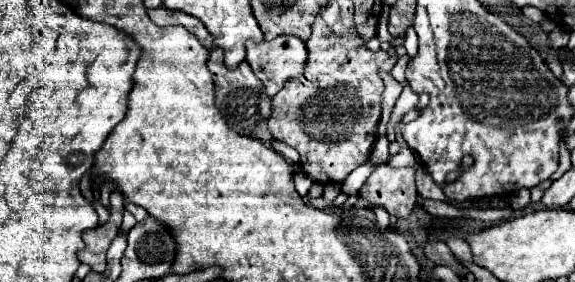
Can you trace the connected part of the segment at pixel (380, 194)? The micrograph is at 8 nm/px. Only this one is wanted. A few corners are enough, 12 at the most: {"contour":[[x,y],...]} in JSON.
{"contour":[[378,164],[362,186],[368,210],[410,218],[414,168]]}

